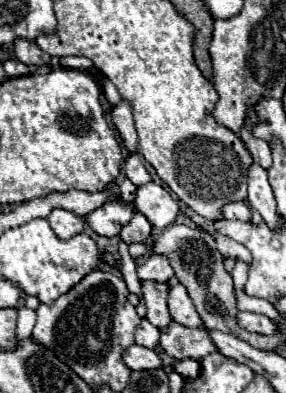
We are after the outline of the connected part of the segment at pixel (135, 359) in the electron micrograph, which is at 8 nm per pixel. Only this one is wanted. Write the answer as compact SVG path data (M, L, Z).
M138 344L128 346L128 350L124 350L122 354L122 360L130 370L154 370L154 368L160 368L162 364L154 350Z

